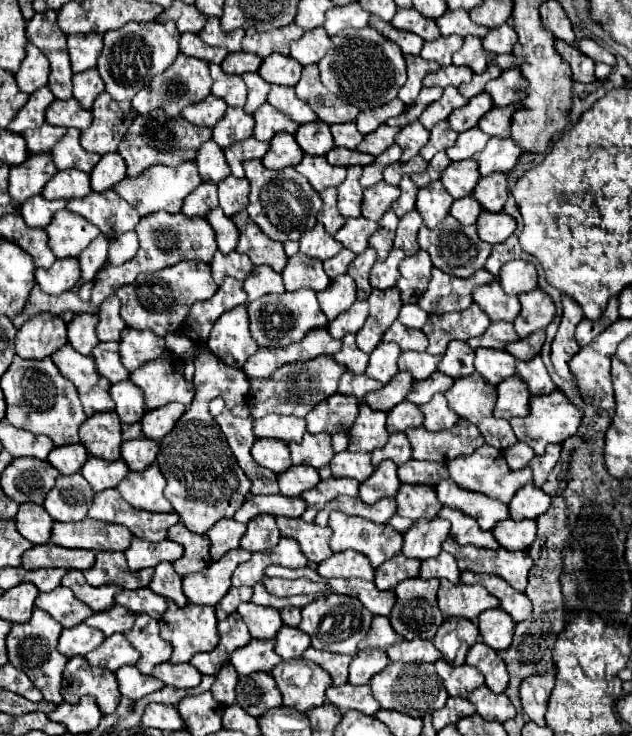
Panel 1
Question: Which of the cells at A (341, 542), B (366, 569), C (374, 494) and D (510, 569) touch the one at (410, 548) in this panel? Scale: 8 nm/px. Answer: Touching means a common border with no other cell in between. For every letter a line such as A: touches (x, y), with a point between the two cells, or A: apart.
A: touches (402, 542)
B: apart
C: apart
D: touches (443, 543)

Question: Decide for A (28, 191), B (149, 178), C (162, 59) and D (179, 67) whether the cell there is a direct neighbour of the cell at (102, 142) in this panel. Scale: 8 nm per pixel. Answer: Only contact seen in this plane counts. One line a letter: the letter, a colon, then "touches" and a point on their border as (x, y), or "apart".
A: apart
B: apart
C: touches (114, 98)
D: touches (133, 107)

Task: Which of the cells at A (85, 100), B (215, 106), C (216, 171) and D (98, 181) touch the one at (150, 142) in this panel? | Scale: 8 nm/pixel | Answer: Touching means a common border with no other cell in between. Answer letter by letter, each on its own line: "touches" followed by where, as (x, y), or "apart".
A: apart
B: touches (195, 124)
C: touches (199, 148)
D: touches (124, 161)

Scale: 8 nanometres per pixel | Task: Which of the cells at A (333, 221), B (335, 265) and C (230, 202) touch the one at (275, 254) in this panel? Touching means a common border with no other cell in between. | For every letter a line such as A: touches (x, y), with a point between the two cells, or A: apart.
A: apart
B: apart
C: touches (237, 212)

